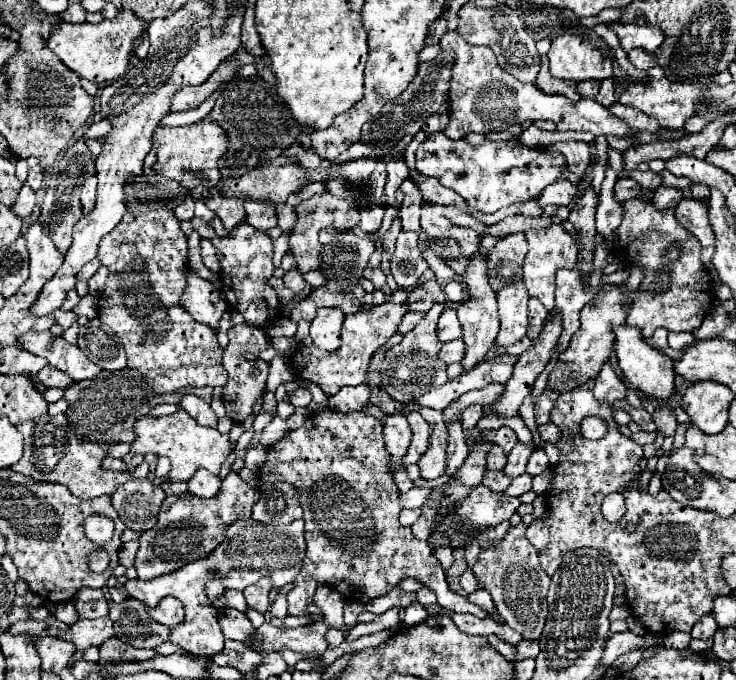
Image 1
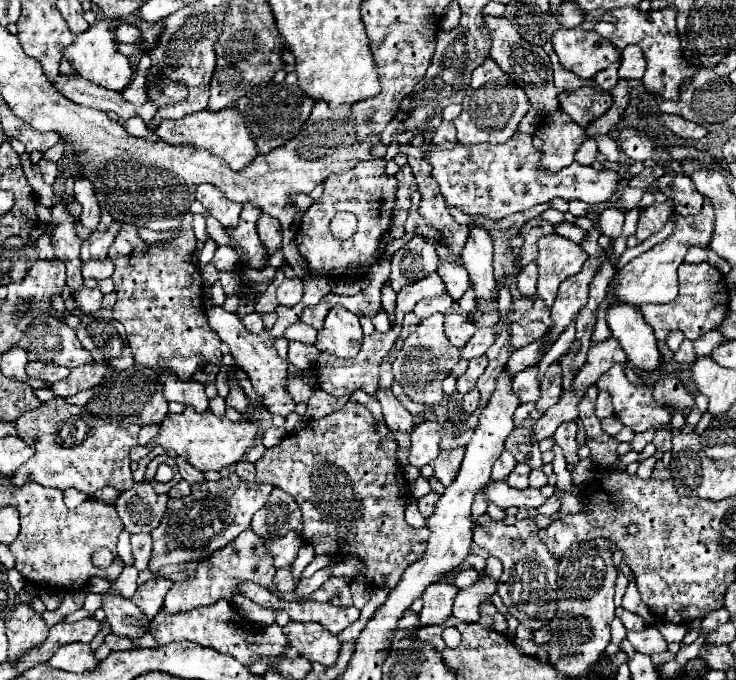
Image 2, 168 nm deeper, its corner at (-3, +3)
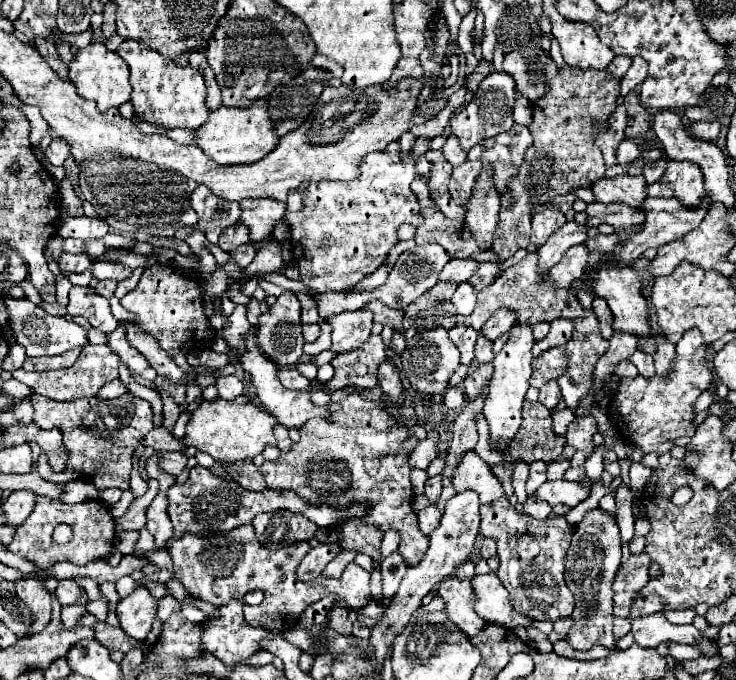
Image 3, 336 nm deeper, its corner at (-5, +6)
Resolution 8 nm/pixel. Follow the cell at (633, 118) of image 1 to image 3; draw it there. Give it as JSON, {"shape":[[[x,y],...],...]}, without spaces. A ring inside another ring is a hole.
{"shape":[[[708,121],[708,123],[694,123],[690,127],[692,135],[698,135],[704,141],[716,141],[718,133],[720,133],[720,123],[716,121]]]}

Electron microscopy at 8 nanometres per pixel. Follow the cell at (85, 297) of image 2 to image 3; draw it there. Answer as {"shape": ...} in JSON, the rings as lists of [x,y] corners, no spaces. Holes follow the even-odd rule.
{"shape":[[[72,287],[68,315],[80,315],[88,319],[94,329],[102,333],[112,333],[118,327],[118,321],[110,313],[110,305],[106,297],[94,293],[92,287]]]}

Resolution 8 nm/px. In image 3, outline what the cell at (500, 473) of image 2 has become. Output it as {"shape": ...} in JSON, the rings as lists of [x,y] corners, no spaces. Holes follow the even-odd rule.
{"shape":[[[514,463],[514,473],[512,473],[512,485],[514,485],[514,493],[518,497],[518,503],[526,501],[526,481],[528,481],[528,465],[524,463]]]}

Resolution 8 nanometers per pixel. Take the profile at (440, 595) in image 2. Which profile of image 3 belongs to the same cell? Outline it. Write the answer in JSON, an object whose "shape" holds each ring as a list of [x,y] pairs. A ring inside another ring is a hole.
{"shape":[[[448,579],[448,581],[442,581],[440,587],[438,587],[438,595],[446,601],[446,613],[448,617],[466,633],[470,635],[472,633],[472,625],[474,625],[474,633],[476,631],[482,631],[488,621],[474,615],[472,619],[472,601],[474,601],[474,587],[470,583],[470,579]]]}

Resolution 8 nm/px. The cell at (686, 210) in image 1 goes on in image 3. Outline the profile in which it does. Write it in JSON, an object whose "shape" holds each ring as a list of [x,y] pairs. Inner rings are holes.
{"shape":[[[670,161],[664,177],[648,185],[648,197],[678,197],[686,205],[700,205],[704,197],[700,167],[692,161]]]}

